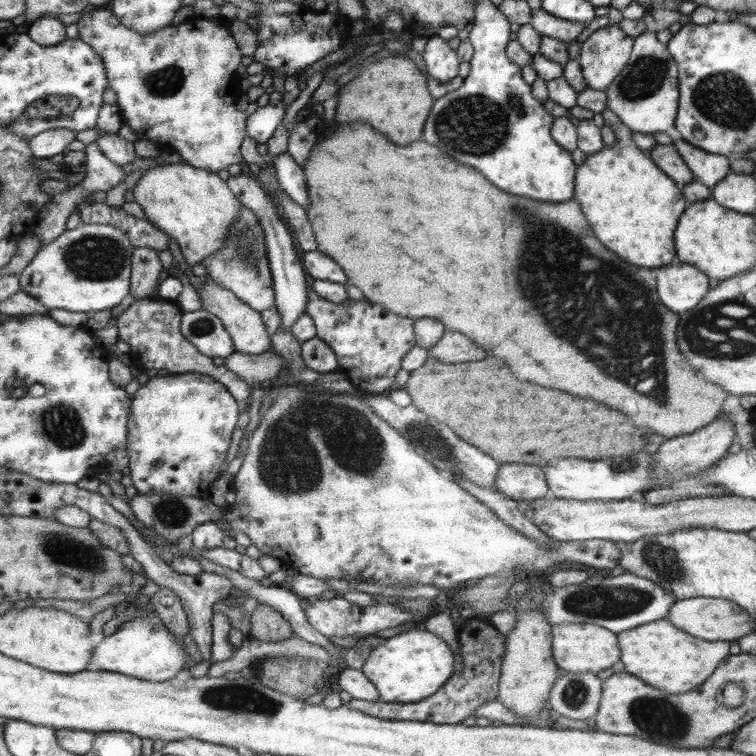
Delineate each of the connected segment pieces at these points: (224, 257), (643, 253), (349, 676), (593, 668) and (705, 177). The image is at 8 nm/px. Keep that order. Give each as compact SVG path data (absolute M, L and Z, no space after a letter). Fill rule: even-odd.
M246 206L242 208L238 220L235 220L229 229L227 246L224 246L223 250L216 251L216 254L202 259L201 264L206 268L205 279L214 280L216 284L230 289L244 301L244 304L262 313L274 307L276 303L274 278L271 276L268 258L266 258L266 233L259 222L258 215Z
M610 109L601 113L605 125L614 131L616 142L588 155L579 166L574 199L584 204L596 238L604 240L622 260L644 268L668 266L676 258L672 232L688 200L679 185L635 143L631 128Z
M342 668L333 680L334 688L348 692L352 699L380 701L376 685L361 670Z
M569 622L551 625L555 663L568 672L590 672L598 674L620 660L619 635L599 624Z
M682 138L673 139L672 145L690 168L694 181L700 180L708 188L714 188L731 172L729 157L727 156L706 152L706 150L698 148Z

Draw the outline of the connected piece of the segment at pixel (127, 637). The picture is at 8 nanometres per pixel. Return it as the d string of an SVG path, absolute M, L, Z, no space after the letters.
M154 610L139 611L137 616L130 621L120 624L116 632L110 636L101 637L96 645L95 658L92 659L92 670L118 672L124 676L134 676L140 680L152 682L166 682L186 668L188 656L184 662L184 648L178 644L176 636L164 624L162 617Z

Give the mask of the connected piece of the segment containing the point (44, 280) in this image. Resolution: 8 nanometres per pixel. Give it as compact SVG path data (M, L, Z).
M82 224L77 228L64 231L51 243L44 245L32 262L19 273L20 291L34 296L44 306L62 308L64 310L93 314L98 310L108 310L118 306L124 296L131 292L131 259L134 256L135 246L122 229L106 224Z

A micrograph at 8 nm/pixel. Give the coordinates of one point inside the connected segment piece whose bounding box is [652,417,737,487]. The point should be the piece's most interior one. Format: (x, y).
(686, 455)

